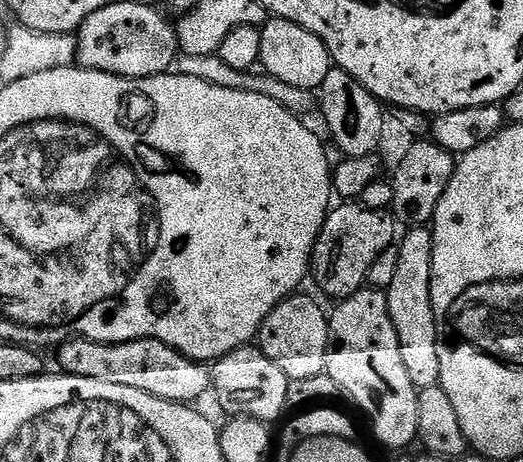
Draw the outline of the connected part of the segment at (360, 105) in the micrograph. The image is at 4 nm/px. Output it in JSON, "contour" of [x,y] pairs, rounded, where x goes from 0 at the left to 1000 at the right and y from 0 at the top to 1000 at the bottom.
{"contour":[[[631,147],[625,173],[618,173],[610,197],[614,238],[621,245],[621,273],[637,297],[637,307],[663,342],[685,342],[723,331],[725,294],[730,292],[730,266],[736,238],[721,210],[679,173],[665,156],[650,147]]]}

